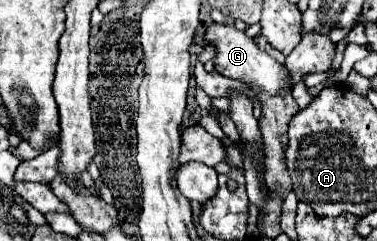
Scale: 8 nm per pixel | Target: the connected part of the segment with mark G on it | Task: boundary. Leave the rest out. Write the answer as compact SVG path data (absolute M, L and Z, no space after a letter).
M215 22L209 24L205 34L203 34L203 40L205 40L205 44L215 46L217 54L213 58L213 64L215 64L215 70L221 76L241 80L241 82L247 82L247 84L259 84L269 94L279 94L281 86L287 86L287 88L291 86L291 78L289 78L285 66L279 66L277 62L273 62L273 58L267 52L263 52L255 44L255 40L245 36L245 32L237 30L233 24L231 26L215 24Z

